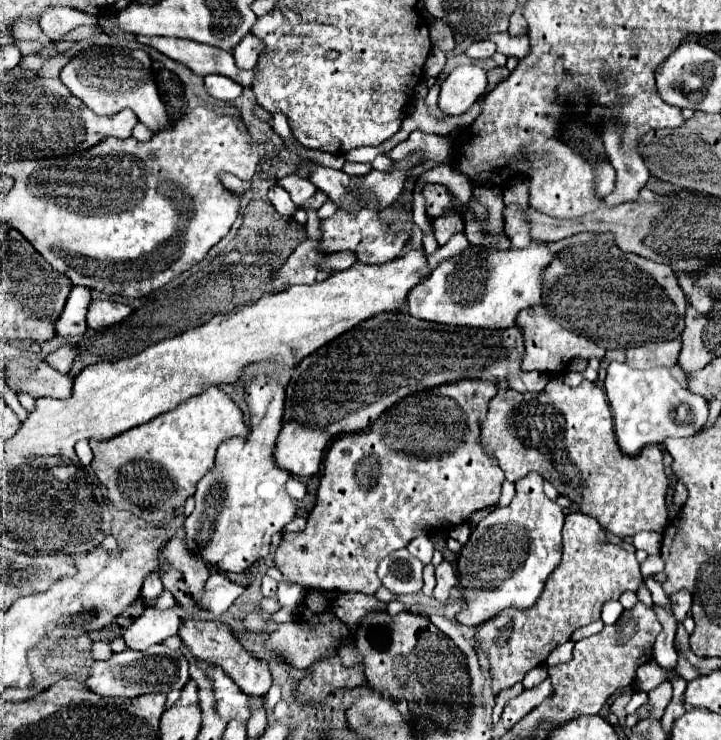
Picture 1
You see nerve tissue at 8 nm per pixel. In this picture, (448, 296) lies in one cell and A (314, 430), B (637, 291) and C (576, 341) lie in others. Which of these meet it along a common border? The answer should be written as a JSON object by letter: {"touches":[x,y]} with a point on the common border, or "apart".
{"A":{"touches":[456,325]},"B":{"touches":[545,271]},"C":{"touches":[526,308]}}

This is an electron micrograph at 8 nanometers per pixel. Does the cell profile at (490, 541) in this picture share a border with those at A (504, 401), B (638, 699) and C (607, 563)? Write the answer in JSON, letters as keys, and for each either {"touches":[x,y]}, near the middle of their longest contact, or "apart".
{"A":{"touches":[528,472]},"B":"apart","C":{"touches":[545,583]}}

